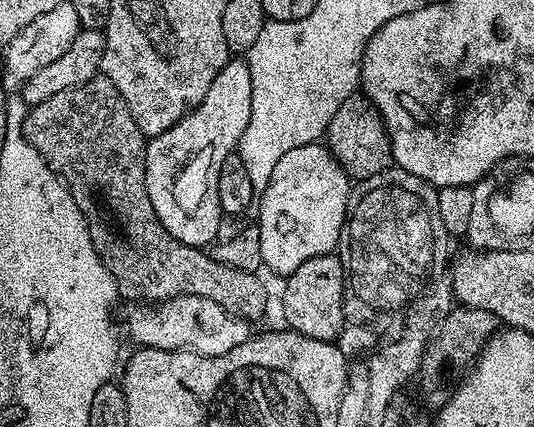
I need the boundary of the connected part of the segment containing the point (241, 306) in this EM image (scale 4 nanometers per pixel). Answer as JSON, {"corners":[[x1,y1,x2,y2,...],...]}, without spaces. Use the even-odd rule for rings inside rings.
{"corners":[[101,74,94,76,81,86,61,90,61,94,45,98,45,102,30,105,26,111,27,117,24,115,21,120,23,139,35,147,49,170,53,170,69,190,73,202,77,202,87,223,89,238,93,238,93,250,97,250,101,262,109,274,113,274,115,287,122,299,124,296,131,300,127,302,146,302,154,306,178,296,200,296,209,298,209,302,217,302,217,306,229,314,248,322,255,322,266,310,267,288,258,280,260,277,256,273,225,266,225,262,212,258,210,251,194,248,173,238,173,234,161,226,161,218,157,218,145,186,147,146,144,134,137,122,133,122,133,114,129,114,125,98,117,94,117,86,113,86,109,78]]}

